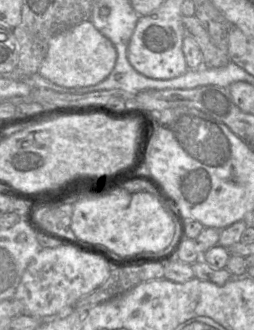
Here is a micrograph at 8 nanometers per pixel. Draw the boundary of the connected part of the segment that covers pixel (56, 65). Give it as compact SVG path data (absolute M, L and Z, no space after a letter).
M90 20L55 34L49 41L38 73L63 87L87 87L102 82L113 70L117 52L113 43Z

